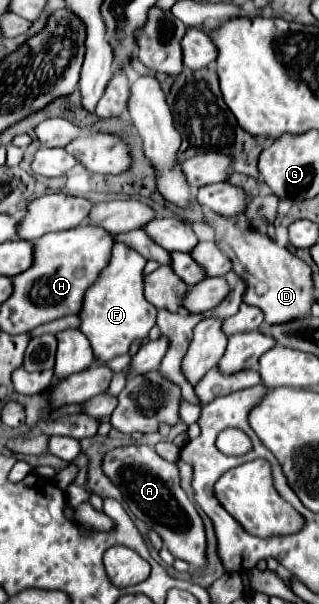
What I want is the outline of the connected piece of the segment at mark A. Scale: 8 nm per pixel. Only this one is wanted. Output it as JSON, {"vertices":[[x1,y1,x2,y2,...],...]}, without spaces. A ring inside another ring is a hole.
{"vertices":[[137,444,107,452,103,470,123,492,123,498,127,500,133,514,137,518,143,518,143,522,163,538,163,544,175,558,185,560,195,568,203,568,207,564,205,526,195,504,179,484,179,468,175,462,163,460,151,446]]}

